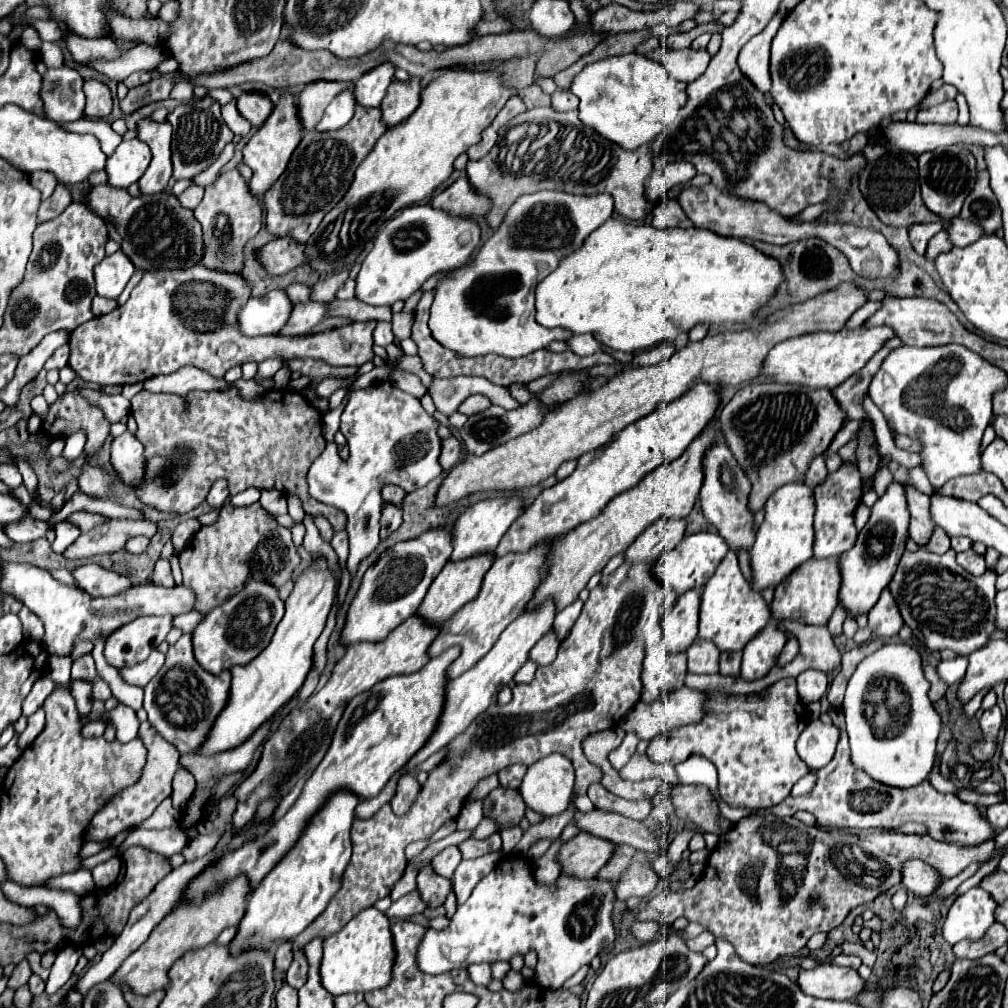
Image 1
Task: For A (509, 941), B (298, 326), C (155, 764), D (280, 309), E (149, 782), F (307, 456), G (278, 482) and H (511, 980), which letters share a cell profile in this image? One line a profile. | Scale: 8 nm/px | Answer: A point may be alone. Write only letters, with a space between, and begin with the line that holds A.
A
B
C E
D
F G
H

